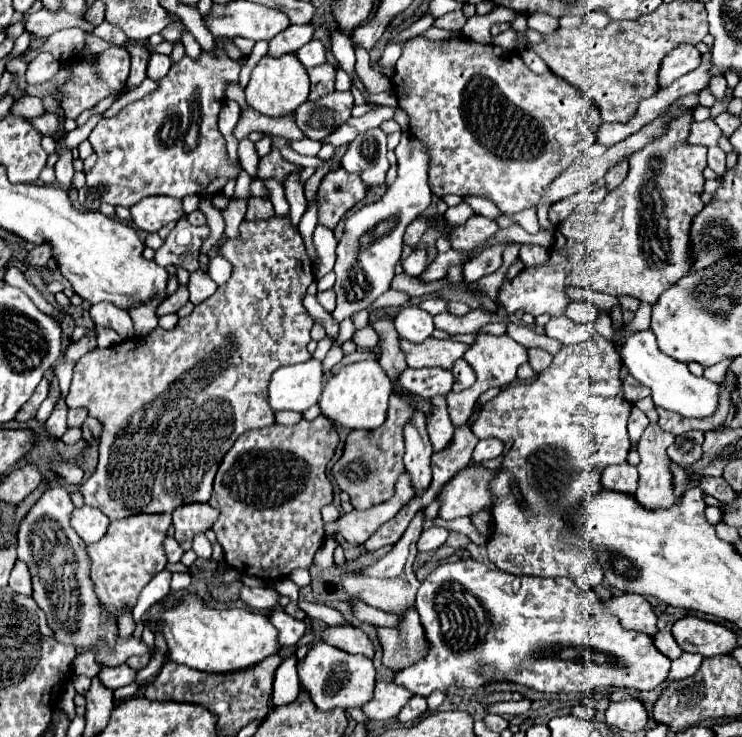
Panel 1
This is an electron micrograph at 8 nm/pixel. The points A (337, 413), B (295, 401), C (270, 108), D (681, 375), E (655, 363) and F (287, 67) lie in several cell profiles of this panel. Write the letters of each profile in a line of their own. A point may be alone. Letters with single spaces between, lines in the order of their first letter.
A
B
C F
D E

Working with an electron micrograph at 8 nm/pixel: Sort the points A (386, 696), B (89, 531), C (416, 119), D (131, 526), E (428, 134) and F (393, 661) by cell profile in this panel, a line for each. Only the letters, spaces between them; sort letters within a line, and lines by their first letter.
A
B
C E
D
F

